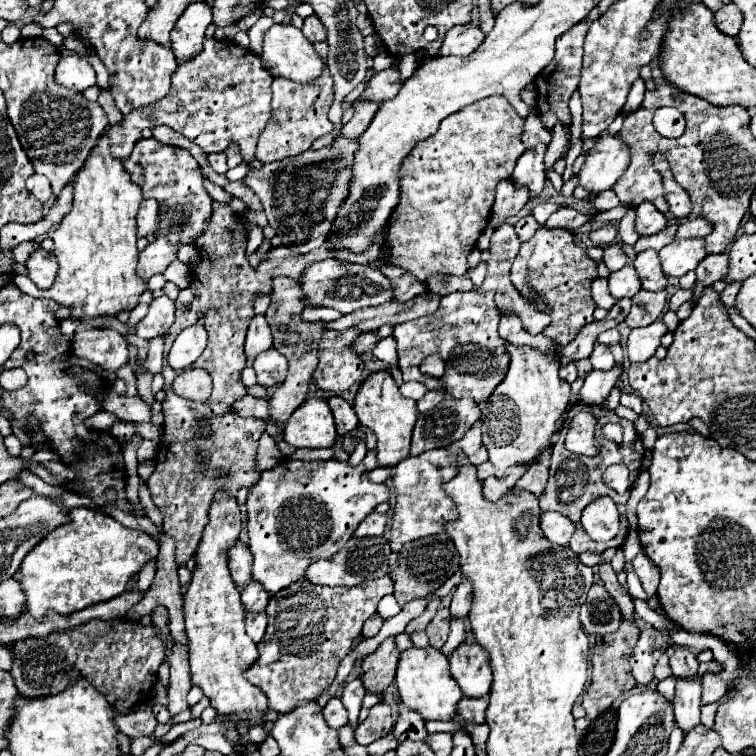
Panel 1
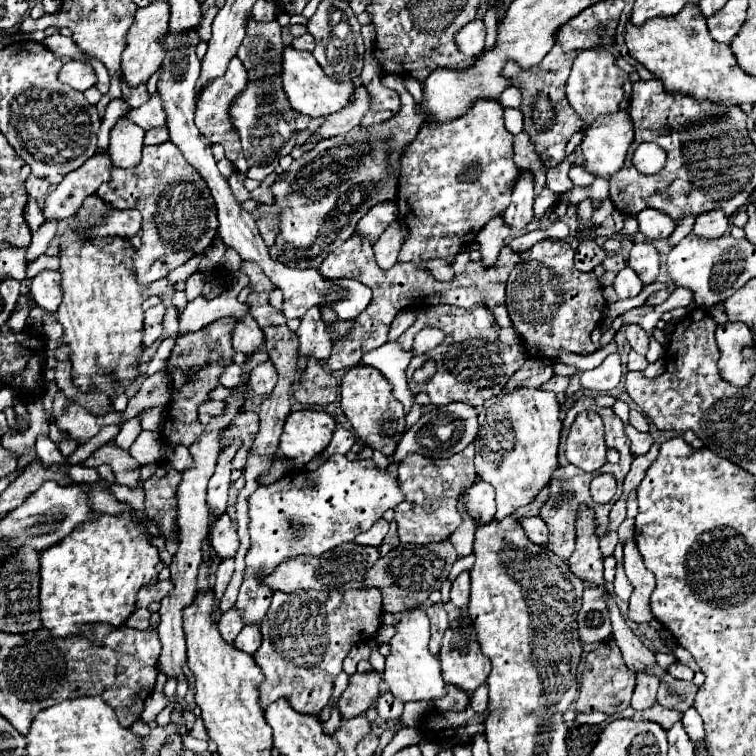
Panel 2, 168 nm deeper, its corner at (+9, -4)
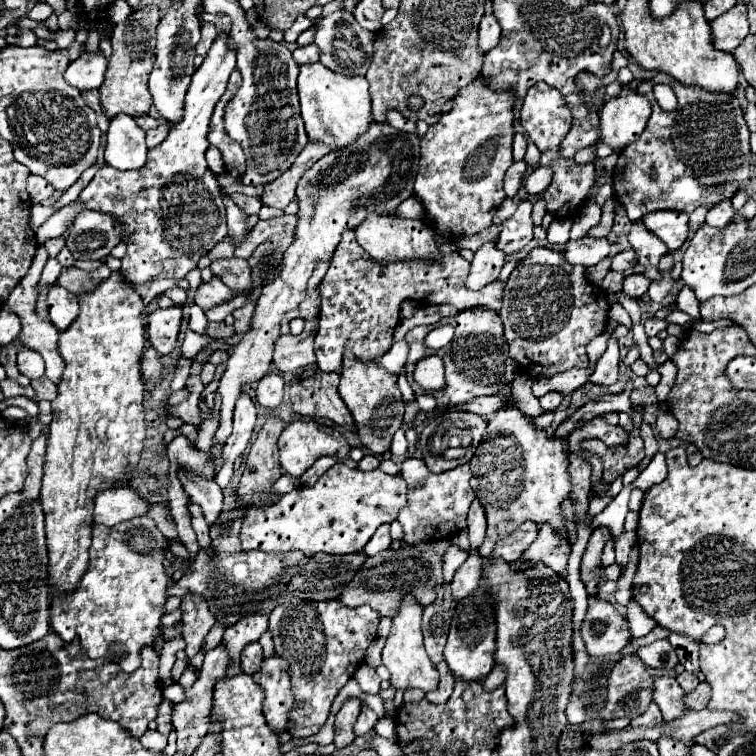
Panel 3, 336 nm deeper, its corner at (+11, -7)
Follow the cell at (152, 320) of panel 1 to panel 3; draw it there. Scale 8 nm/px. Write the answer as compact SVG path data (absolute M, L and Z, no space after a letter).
M177 306L155 310L149 314L149 344L159 350L159 354L171 354L177 346L177 336L181 328L183 310Z

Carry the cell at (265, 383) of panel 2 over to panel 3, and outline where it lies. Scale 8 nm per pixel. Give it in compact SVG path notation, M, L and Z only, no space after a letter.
M275 372L265 374L257 386L257 402L265 408L277 408L283 400L283 378Z

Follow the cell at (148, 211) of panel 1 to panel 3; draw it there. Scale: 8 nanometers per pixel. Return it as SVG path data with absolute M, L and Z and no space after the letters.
M81 210L67 234L67 248L75 260L101 260L121 240L121 224L109 214Z

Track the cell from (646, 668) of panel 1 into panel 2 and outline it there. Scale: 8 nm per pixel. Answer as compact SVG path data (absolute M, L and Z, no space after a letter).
M637 671L635 673L635 693L631 699L633 709L647 709L655 703L659 687L659 677L653 675L651 671Z

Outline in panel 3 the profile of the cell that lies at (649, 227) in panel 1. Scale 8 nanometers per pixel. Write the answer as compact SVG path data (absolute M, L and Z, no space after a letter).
M657 210L653 214L645 214L641 220L653 234L657 234L671 252L679 250L689 236L689 214L675 210Z

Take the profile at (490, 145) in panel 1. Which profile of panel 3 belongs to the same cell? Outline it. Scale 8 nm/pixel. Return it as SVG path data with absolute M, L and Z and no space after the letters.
M477 78L457 92L453 108L437 124L429 126L429 132L421 138L421 168L415 178L415 196L423 202L433 228L441 230L445 238L455 240L461 234L477 234L489 228L495 208L505 200L503 178L513 164L513 108L515 94L511 90L491 90L485 78Z

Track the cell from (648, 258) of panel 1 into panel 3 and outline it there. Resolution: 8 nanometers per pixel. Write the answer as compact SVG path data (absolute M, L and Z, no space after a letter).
M643 224L635 226L635 228L629 232L629 244L637 250L639 264L641 264L643 268L657 266L659 260L663 258L663 254L669 250L669 248L665 246L665 242L661 242L655 234L651 234L649 230L645 230Z

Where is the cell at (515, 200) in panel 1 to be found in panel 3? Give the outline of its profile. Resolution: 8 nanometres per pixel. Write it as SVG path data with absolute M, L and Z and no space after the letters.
M487 242L485 246L481 246L481 250L475 252L475 258L471 262L471 272L467 276L467 288L481 290L483 286L495 282L499 278L503 264L505 264L505 254L501 254L493 242Z

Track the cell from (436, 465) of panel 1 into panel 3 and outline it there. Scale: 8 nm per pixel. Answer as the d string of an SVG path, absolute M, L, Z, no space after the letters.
M409 458L401 466L401 476L409 486L409 502L399 512L399 522L405 532L405 542L415 544L419 540L443 540L461 532L467 526L467 510L475 498L475 492L469 486L471 468L469 464L457 466L455 470L433 474L427 470L423 460Z

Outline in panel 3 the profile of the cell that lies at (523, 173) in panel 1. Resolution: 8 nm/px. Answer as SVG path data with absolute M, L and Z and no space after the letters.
M521 202L517 212L501 224L501 236L497 248L505 254L515 254L533 240L533 222L531 222L531 202Z

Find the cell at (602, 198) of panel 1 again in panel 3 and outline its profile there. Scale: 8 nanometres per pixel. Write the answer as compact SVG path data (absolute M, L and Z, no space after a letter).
M579 238L579 240L571 240L567 242L563 254L565 260L569 264L581 264L585 268L599 264L603 258L609 256L609 242L605 238L597 240L597 238Z

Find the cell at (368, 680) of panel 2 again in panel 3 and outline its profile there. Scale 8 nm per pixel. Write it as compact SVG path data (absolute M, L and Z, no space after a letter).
M347 700L347 702L343 704L343 708L337 712L335 724L333 724L337 750L343 750L343 748L347 748L347 746L353 744L353 740L355 740L353 724L355 724L359 712L361 712L361 706L363 706L361 700Z

